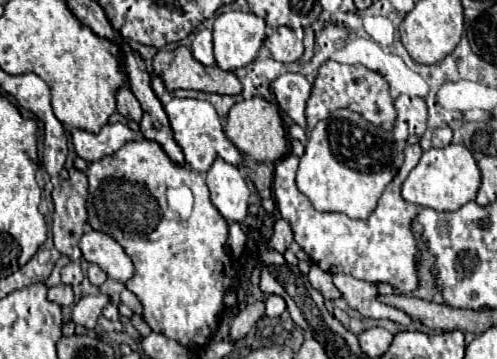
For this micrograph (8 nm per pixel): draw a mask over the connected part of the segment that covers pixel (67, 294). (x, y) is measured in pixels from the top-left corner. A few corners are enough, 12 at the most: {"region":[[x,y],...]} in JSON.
{"region":[[67,284],[49,288],[47,298],[59,306],[73,304],[73,290]]}

